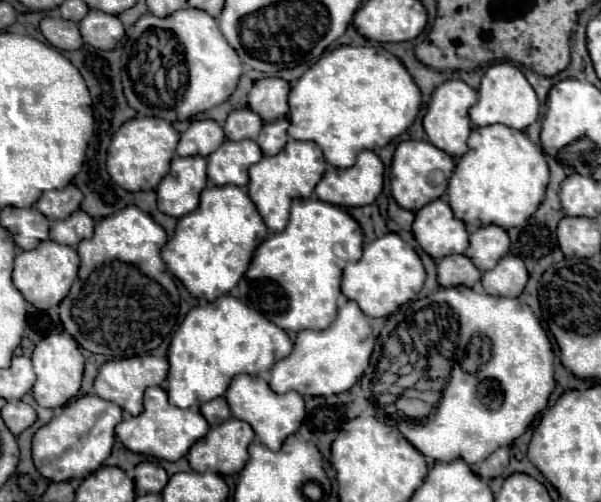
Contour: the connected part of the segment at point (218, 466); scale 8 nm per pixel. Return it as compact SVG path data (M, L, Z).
M229 417L227 421L223 421L221 425L213 427L203 439L195 441L195 445L191 445L189 449L189 465L193 471L197 473L219 473L219 475L233 475L239 473L243 469L243 465L247 463L247 447L253 441L255 433L251 429L251 425L247 425L245 421L239 421L235 417Z

